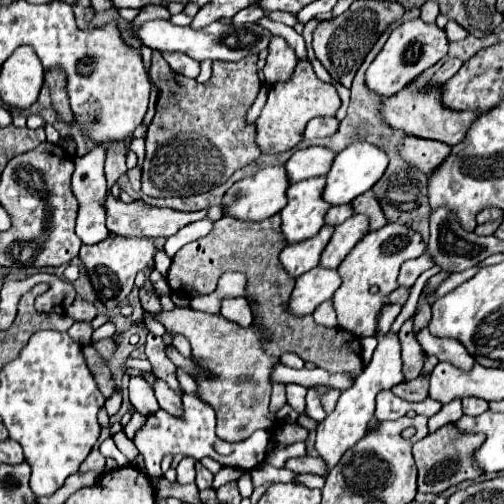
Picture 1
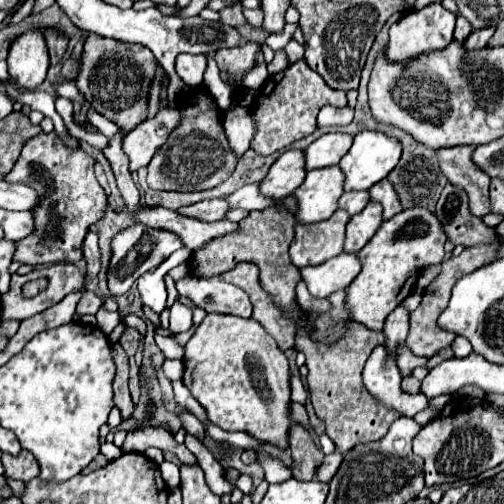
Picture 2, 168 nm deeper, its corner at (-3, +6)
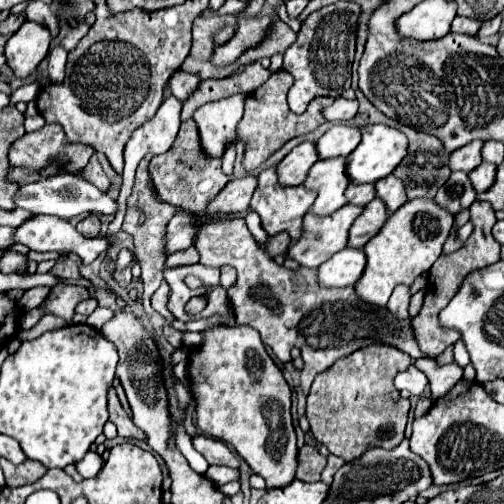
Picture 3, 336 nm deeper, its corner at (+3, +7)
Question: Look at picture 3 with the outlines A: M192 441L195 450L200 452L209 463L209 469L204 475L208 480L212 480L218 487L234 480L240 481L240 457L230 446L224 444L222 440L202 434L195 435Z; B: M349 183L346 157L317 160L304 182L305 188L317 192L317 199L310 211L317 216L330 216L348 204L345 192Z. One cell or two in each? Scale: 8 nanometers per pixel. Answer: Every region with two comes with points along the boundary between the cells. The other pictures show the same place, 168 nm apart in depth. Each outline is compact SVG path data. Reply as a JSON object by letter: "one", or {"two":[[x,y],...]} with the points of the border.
{"A":{"two":[[209,465],[220,464],[238,469]]},"B":"one"}

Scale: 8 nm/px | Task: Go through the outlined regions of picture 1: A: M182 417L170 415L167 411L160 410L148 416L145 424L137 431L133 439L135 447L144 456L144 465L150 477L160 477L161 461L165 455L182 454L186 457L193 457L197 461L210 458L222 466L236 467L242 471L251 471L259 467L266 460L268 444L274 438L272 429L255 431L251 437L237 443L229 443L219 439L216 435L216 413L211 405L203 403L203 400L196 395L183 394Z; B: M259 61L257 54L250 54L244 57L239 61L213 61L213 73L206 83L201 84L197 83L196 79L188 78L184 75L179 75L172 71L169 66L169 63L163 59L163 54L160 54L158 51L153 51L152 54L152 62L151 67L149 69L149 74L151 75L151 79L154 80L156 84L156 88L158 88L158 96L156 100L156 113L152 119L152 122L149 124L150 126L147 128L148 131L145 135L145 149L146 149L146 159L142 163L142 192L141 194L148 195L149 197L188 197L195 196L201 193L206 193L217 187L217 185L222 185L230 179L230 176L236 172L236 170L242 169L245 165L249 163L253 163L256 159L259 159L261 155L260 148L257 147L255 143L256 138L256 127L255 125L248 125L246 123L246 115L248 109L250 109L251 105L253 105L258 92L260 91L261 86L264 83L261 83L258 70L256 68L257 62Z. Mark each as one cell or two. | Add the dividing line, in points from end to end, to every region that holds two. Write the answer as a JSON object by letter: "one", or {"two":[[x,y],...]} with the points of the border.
{"A":"one","B":"one"}

